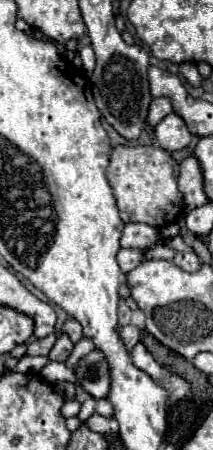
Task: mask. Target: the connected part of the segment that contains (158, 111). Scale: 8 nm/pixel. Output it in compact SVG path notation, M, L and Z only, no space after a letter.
M154 98L150 102L150 110L148 110L148 118L146 122L150 126L156 126L164 116L168 116L172 112L172 102L168 102L168 98Z

